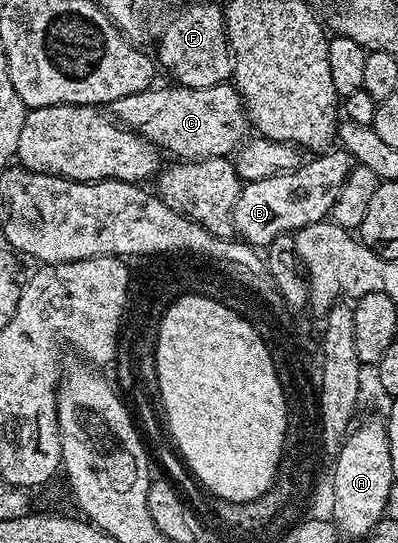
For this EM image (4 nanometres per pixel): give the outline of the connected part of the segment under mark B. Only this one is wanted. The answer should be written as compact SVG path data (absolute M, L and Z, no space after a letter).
M342 147L319 154L310 162L286 173L247 182L235 201L232 212L233 232L256 249L264 249L277 235L295 232L312 222L325 220L344 189L349 174L357 166L354 156Z

